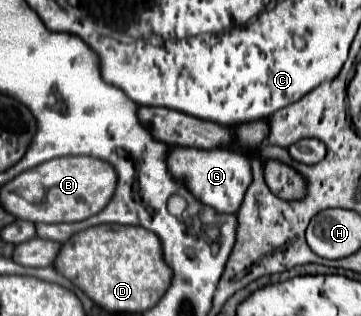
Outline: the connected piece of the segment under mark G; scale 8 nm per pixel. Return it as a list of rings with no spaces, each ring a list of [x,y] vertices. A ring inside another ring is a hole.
[[[170,146],[166,154],[166,166],[176,182],[182,182],[186,190],[204,206],[214,208],[218,214],[236,214],[252,178],[252,158],[246,154],[230,154],[230,150],[186,150],[186,146]]]

